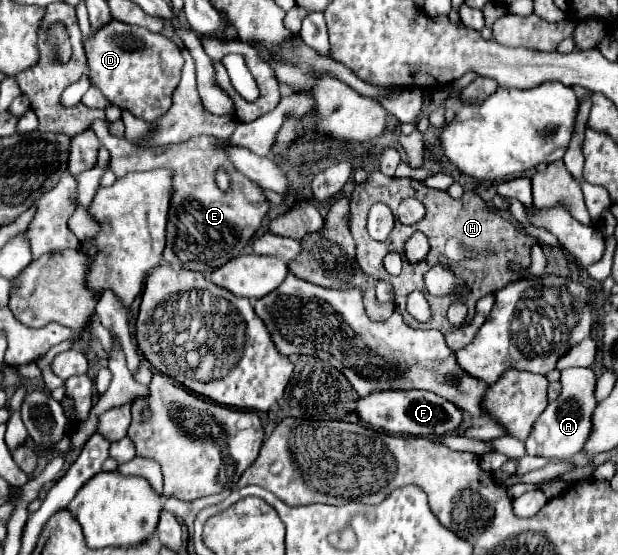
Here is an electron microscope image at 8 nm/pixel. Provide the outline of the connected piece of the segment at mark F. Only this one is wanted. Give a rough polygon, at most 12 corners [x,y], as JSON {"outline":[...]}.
{"outline":[[378,391],[356,413],[394,435],[442,437],[464,413],[430,391]]}

